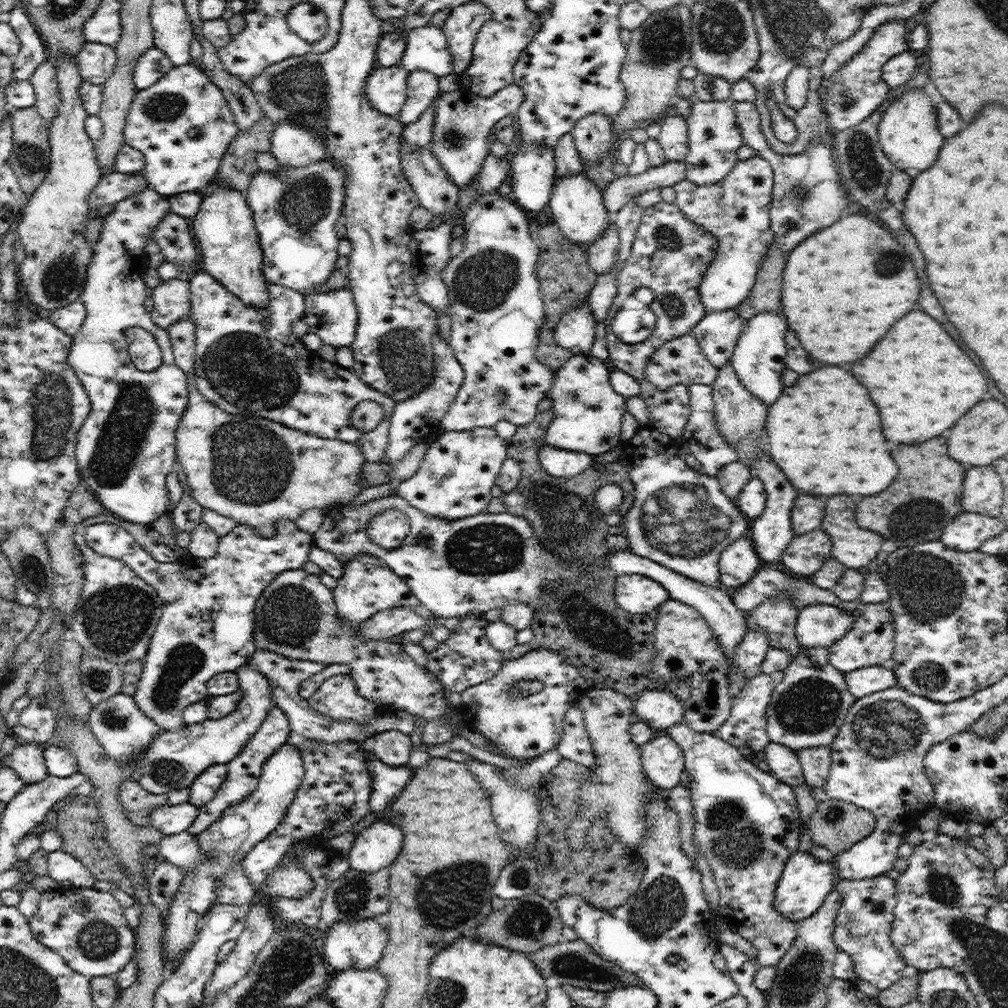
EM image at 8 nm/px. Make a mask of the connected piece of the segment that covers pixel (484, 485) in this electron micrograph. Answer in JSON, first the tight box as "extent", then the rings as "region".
{"extent":[396,428,507,520],"region":[[[493,428],[446,431],[429,444],[416,474],[396,486],[398,497],[422,513],[442,520],[459,520],[486,512],[500,466],[507,458],[506,441]]]}

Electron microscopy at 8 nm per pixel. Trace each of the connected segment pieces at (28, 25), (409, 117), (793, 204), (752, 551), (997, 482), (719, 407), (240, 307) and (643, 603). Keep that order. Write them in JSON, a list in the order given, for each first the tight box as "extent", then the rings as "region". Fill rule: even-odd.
[{"extent":[7,3,47,81],"region":[[[23,3],[17,4],[9,12],[7,24],[14,29],[20,39],[21,49],[13,62],[14,78],[28,81],[42,62],[47,60],[47,50]]]},{"extent":[397,69,439,125],"region":[[[414,69],[408,75],[406,102],[397,116],[402,125],[410,125],[418,120],[430,103],[439,97],[438,78],[424,69]]]},{"extent":[736,101,848,254],"region":[[[737,101],[736,122],[742,129],[744,144],[754,148],[758,157],[766,160],[774,172],[772,200],[769,210],[770,228],[774,242],[778,243],[784,254],[796,248],[804,238],[820,228],[832,226],[848,204],[846,188],[842,186],[841,175],[828,136],[810,139],[810,145],[801,154],[784,155],[772,150],[766,135],[760,128],[760,113],[755,101]]]},{"extent":[718,534,763,587],"region":[[[749,534],[736,538],[736,541],[722,549],[718,557],[722,587],[738,587],[750,581],[750,577],[763,563]]]},{"extent":[961,465,1003,518],"region":[[[994,465],[966,470],[961,505],[963,510],[1001,518],[1003,485]]]},{"extent":[711,364,766,468],"region":[[[731,364],[718,370],[716,381],[711,386],[718,429],[728,441],[728,445],[734,447],[737,460],[750,468],[758,459],[758,453],[762,451],[761,431],[766,424],[766,406],[742,385]]]},{"extent":[189,268,395,462],"region":[[[198,268],[189,280],[191,302],[190,317],[196,321],[195,367],[197,390],[209,402],[230,414],[249,417],[268,418],[294,430],[328,438],[358,444],[368,462],[380,462],[384,449],[388,445],[388,428],[395,407],[394,400],[369,388],[361,382],[352,368],[322,359],[317,351],[304,346],[303,337],[292,332],[294,320],[303,318],[306,310],[304,293],[278,285],[268,284],[270,302],[266,308],[252,308],[240,298],[224,288],[216,278]],[[364,400],[375,401],[383,408],[382,421],[370,432],[361,432],[351,422],[354,408]]]},{"extent":[615,573,670,614],"region":[[[638,573],[615,577],[616,602],[630,614],[644,614],[658,610],[670,594],[663,584]]]}]

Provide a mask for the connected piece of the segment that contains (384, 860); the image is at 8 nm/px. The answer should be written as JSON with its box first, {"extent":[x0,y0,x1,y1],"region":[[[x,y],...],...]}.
{"extent":[348,816,402,874],"region":[[[379,816],[370,827],[358,833],[348,856],[350,868],[367,874],[389,868],[402,850],[402,840],[400,826]]]}

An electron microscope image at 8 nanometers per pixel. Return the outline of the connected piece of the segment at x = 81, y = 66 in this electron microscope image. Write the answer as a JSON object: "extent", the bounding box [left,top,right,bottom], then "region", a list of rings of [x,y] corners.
{"extent":[76,41,116,86],"region":[[[86,41],[76,60],[78,60],[78,72],[84,81],[103,86],[114,73],[116,52],[110,45]]]}

